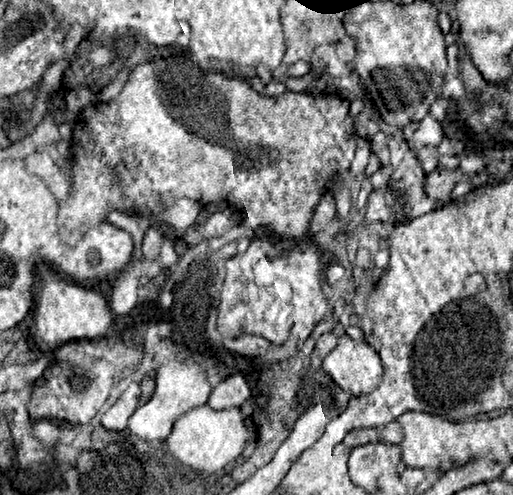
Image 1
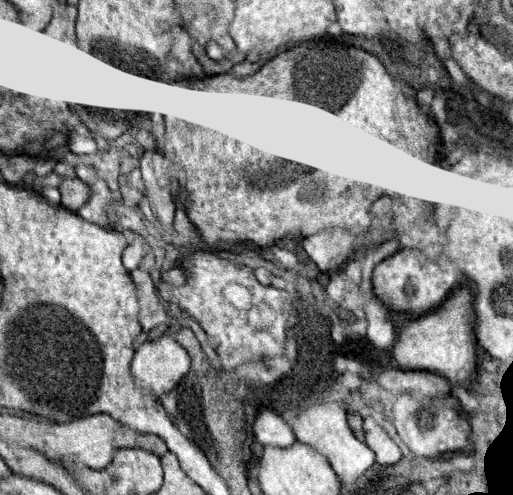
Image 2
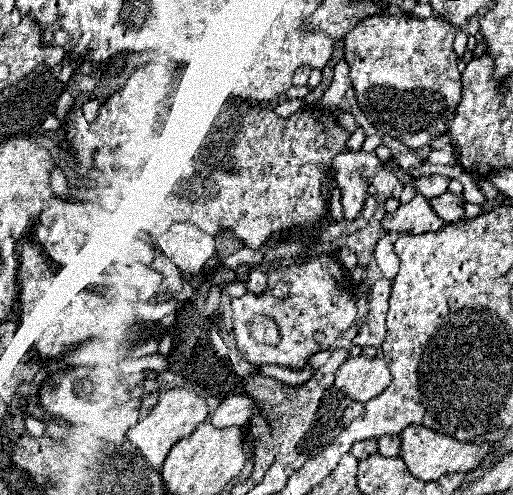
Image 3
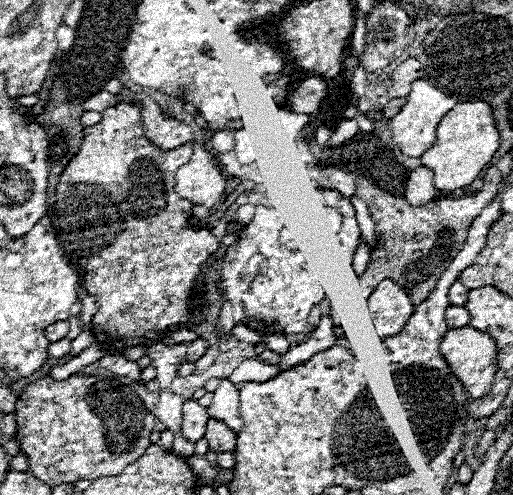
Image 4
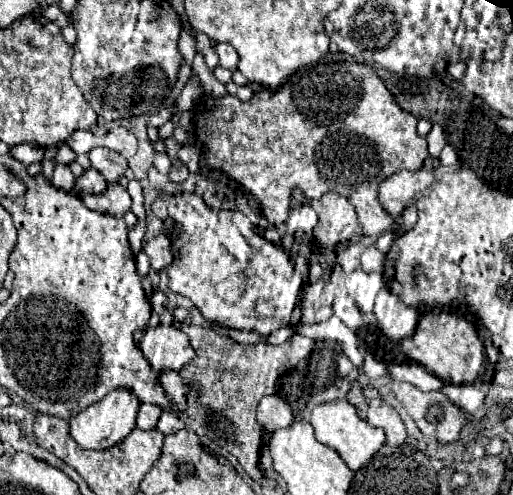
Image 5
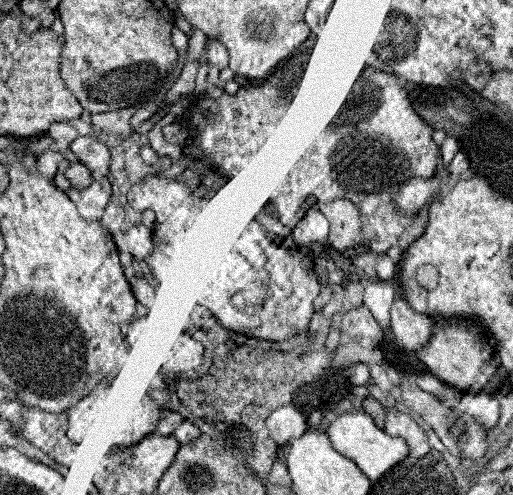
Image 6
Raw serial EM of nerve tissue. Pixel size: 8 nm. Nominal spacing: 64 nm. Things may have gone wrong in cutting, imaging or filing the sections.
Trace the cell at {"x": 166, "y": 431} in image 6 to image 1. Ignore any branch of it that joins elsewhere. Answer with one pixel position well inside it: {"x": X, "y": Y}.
{"x": 392, "y": 433}

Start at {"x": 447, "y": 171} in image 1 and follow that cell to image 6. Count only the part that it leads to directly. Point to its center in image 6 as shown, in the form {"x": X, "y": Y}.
{"x": 81, "y": 178}

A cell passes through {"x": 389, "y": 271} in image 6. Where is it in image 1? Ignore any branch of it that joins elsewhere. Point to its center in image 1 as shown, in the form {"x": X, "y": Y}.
{"x": 151, "y": 246}

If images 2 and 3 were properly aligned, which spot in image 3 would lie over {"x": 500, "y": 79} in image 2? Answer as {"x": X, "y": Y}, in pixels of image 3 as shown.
{"x": 6, "y": 68}

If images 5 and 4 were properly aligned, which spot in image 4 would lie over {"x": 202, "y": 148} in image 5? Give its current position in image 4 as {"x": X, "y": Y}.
{"x": 159, "y": 329}

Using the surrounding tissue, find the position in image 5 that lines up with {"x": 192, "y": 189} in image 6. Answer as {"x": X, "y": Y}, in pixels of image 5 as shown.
{"x": 211, "y": 199}

